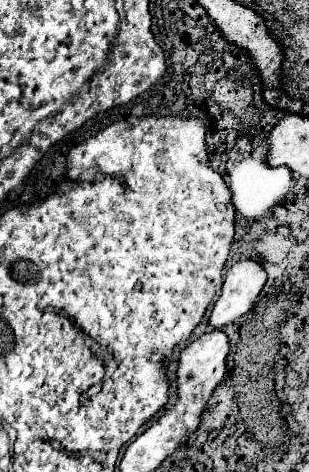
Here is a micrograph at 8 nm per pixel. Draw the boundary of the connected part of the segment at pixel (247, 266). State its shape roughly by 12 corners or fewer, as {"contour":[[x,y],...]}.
{"contour":[[257,261],[227,271],[209,317],[213,329],[253,307],[267,273]]}

